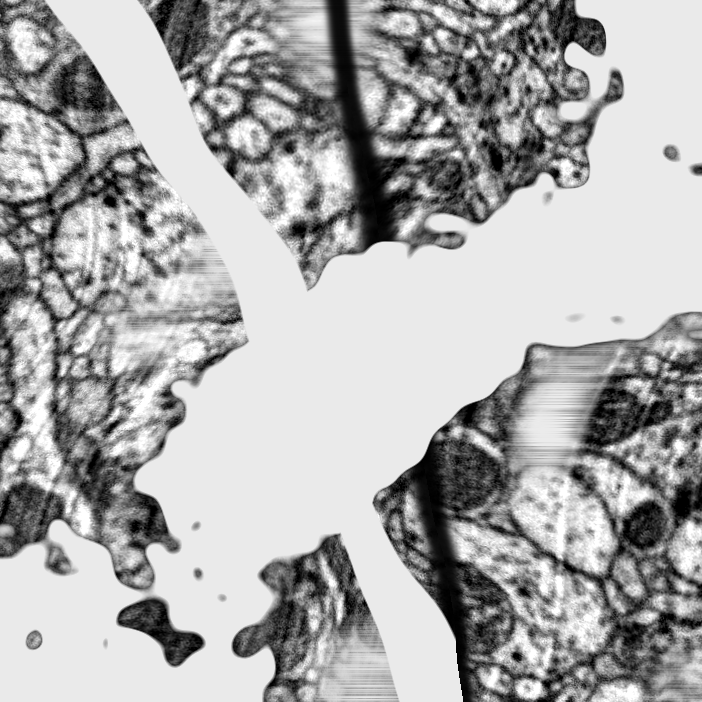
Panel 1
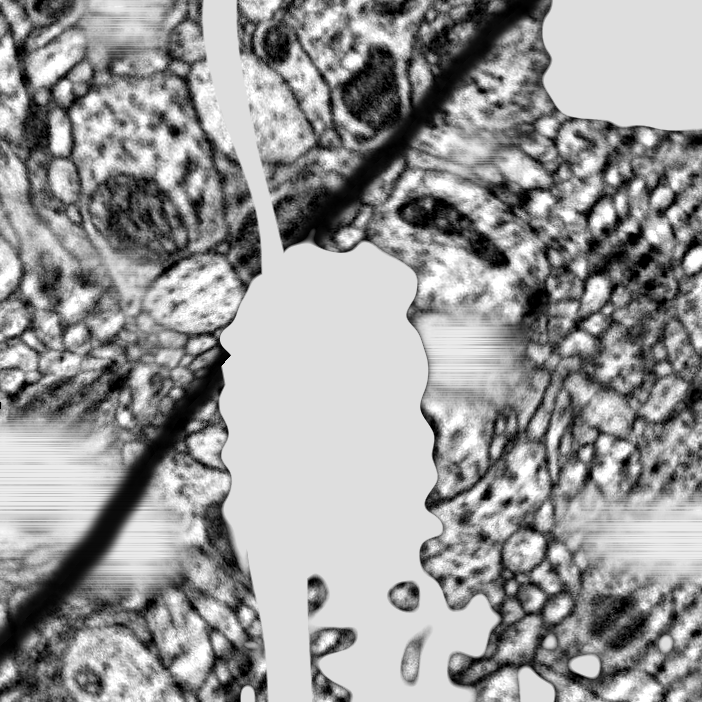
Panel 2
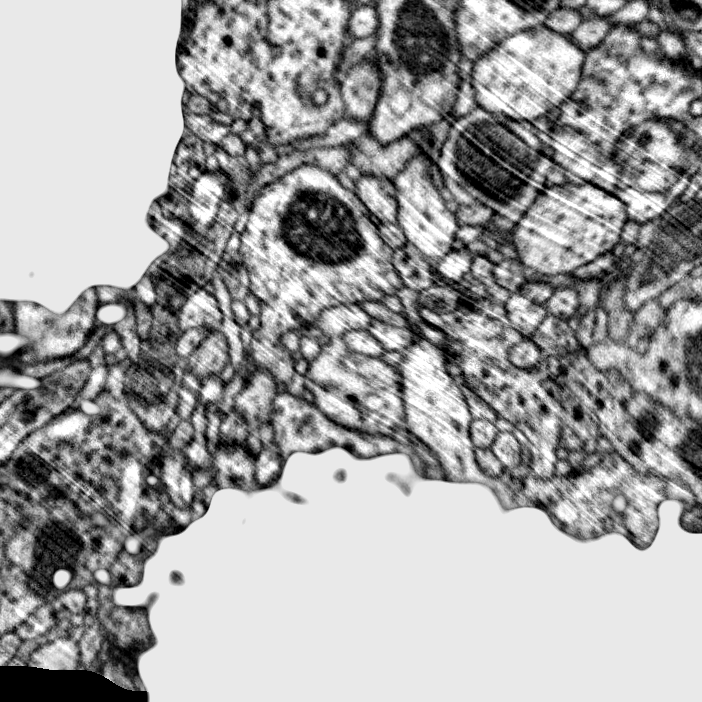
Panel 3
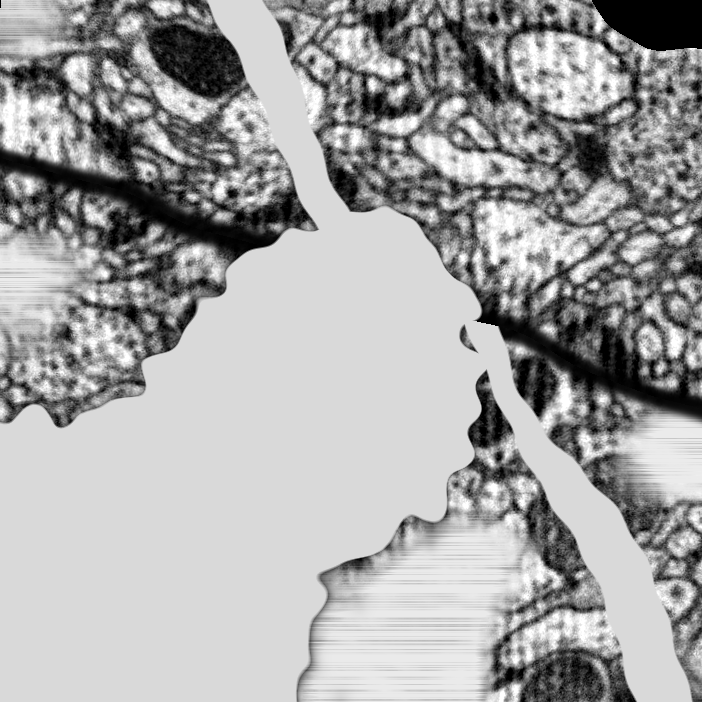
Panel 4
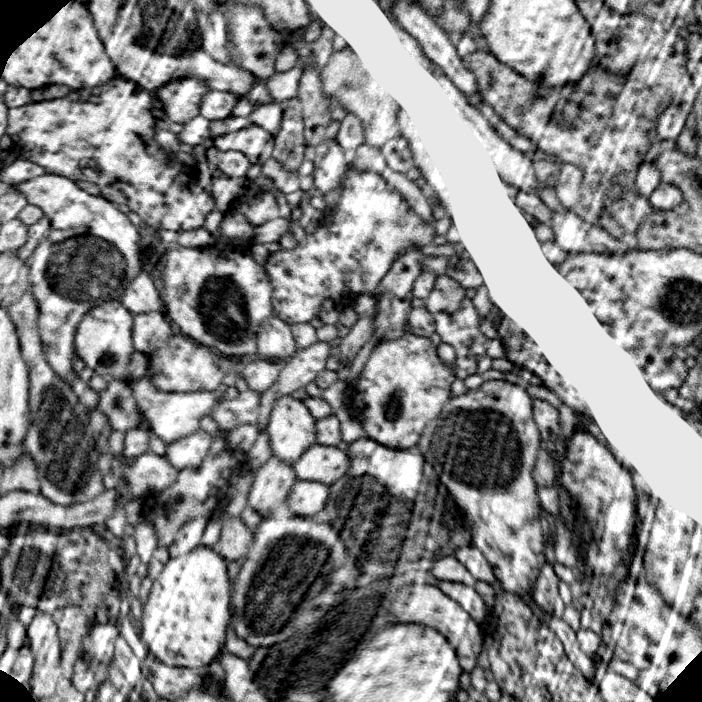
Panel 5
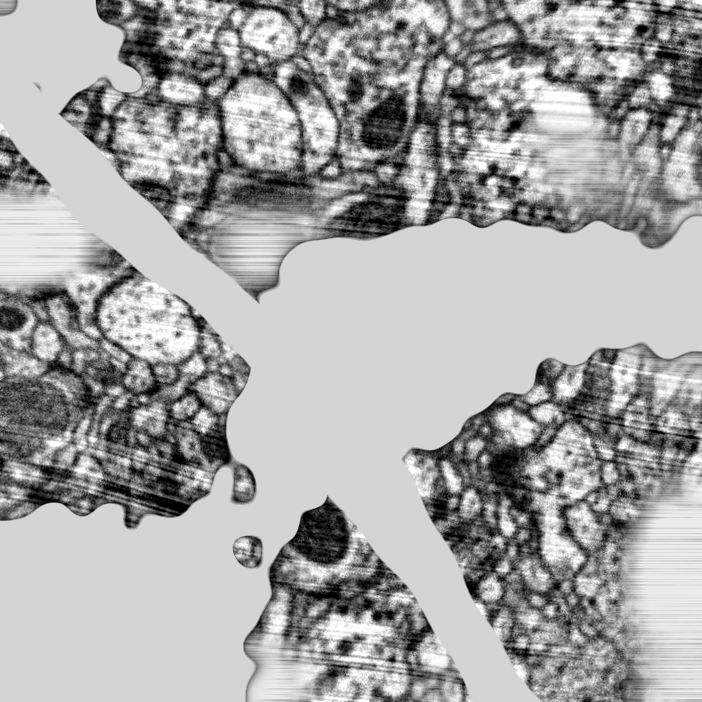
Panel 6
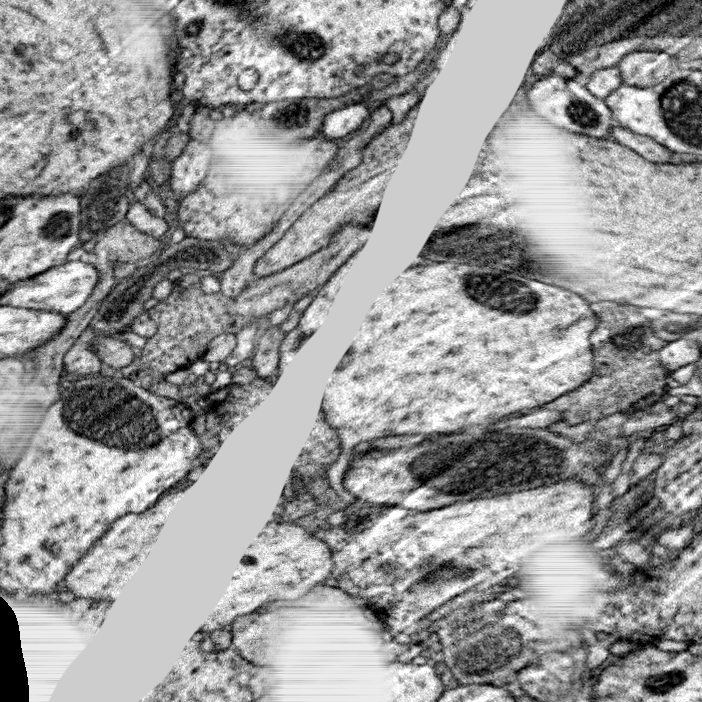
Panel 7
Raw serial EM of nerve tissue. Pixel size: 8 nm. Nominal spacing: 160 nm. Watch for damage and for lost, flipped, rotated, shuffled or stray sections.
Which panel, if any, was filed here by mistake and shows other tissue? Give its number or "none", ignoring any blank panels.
7

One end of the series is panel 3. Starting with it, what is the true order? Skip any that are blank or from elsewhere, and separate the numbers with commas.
3, 1, 2, 6, 4, 5

